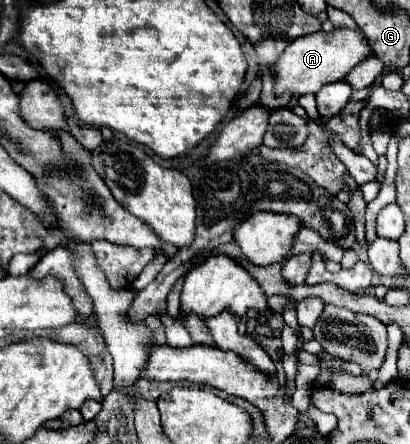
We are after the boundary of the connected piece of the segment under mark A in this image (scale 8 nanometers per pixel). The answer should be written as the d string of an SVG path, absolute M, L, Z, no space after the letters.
M320 30L314 34L294 38L284 48L280 58L274 64L270 64L274 92L276 94L292 92L292 96L302 96L306 92L316 94L324 84L342 80L350 72L350 68L354 68L368 54L370 46L360 30L334 30L330 34Z

